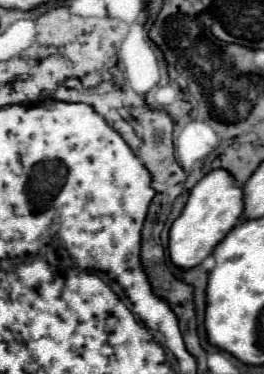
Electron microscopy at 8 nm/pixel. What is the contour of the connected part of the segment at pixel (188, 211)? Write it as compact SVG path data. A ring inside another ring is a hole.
M210 171L190 191L180 217L174 219L170 227L168 251L172 265L182 271L200 265L210 255L210 251L226 237L226 233L238 223L238 215L242 215L242 189L234 187L234 177L228 171Z

